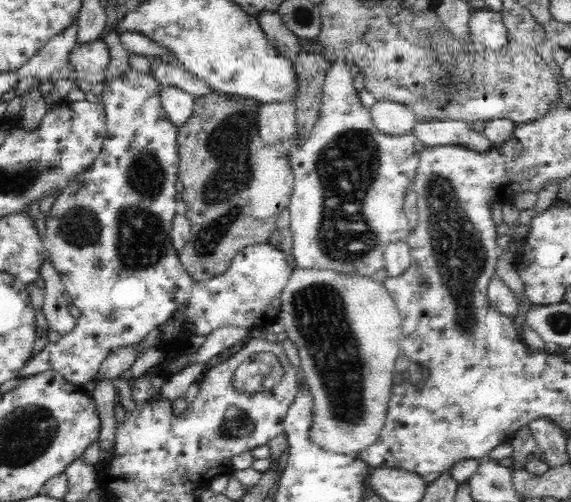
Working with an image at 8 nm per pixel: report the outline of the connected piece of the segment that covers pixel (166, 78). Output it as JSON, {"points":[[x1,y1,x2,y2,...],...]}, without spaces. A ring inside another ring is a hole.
{"points":[[151,59,152,75,162,84,171,85,187,92,187,94,198,97,199,95,208,95,211,93,221,93,212,90,207,83,203,82,198,76,195,76,183,68,172,67,163,63,161,59]]}

